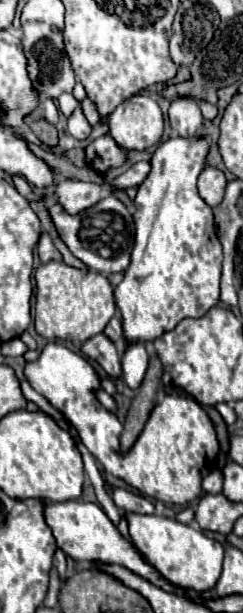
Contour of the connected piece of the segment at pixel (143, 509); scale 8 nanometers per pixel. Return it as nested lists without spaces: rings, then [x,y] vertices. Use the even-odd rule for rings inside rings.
[[[114,489],[112,499],[118,509],[124,509],[126,513],[142,513],[142,515],[152,515],[154,513],[154,503],[148,501],[142,495],[136,495],[128,489]]]

